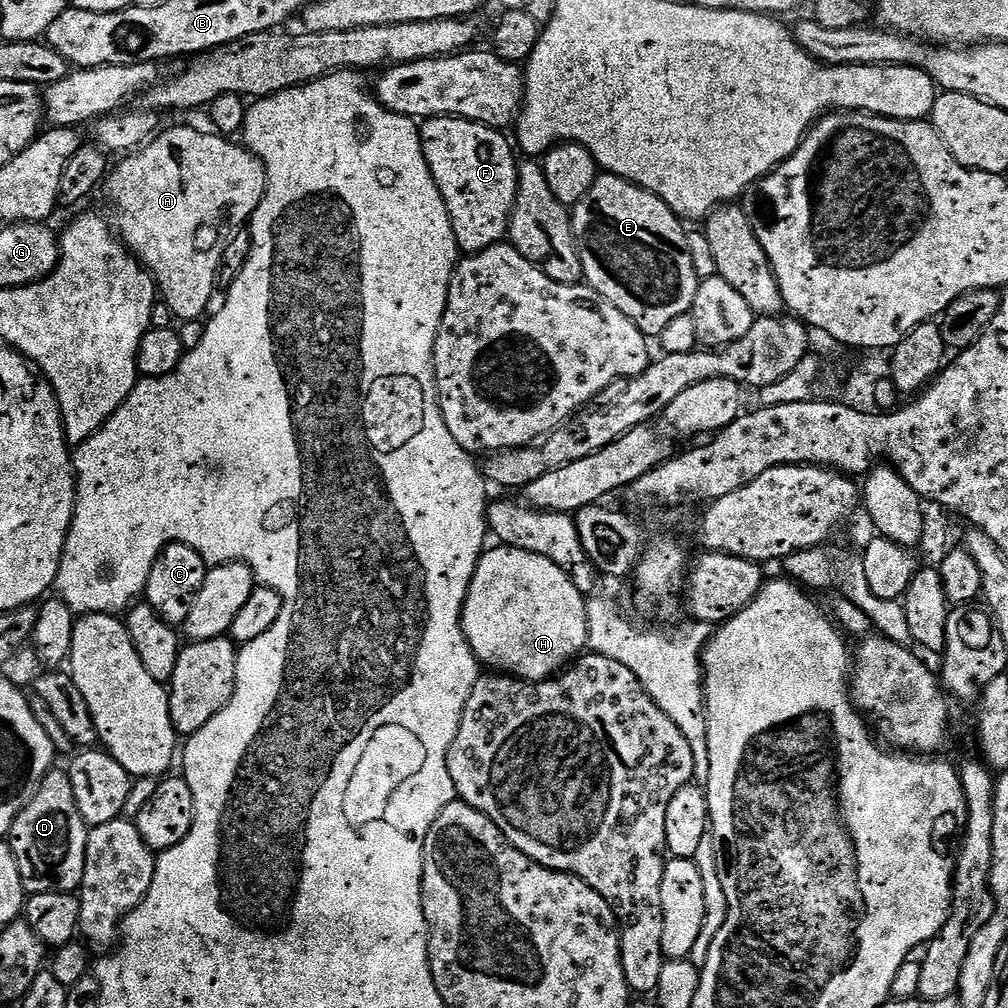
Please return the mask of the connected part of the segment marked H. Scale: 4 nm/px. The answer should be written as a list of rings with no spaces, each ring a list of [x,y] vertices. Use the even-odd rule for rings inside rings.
[[[495,547],[485,551],[474,570],[460,625],[464,627],[472,653],[485,669],[515,676],[518,680],[547,680],[587,649],[588,600],[585,593],[580,592],[568,575],[554,566],[549,558],[524,549]]]

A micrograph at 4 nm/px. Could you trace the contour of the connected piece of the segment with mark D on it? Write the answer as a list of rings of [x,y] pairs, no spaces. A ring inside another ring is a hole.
[[[67,771],[48,772],[46,778],[42,778],[34,798],[30,798],[18,818],[14,818],[10,833],[12,853],[22,874],[25,893],[75,893],[80,887],[86,866],[88,830],[82,814],[78,814],[78,802],[74,802],[74,786],[70,786]]]

